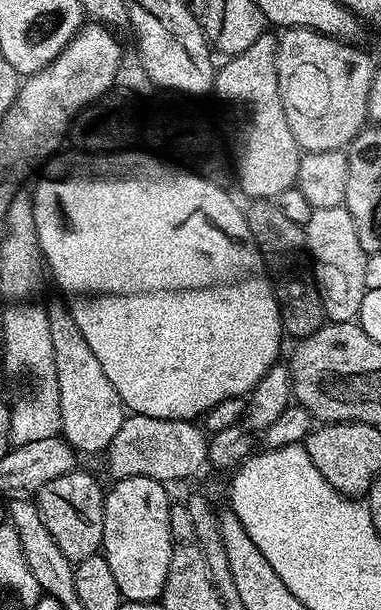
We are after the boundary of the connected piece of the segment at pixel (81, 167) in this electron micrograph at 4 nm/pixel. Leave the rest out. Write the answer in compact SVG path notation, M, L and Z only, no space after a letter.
M116 150L111 154L100 154L92 161L84 160L81 164L73 166L69 172L64 172L61 176L48 176L45 180L40 180L34 187L32 192L34 226L36 227L37 242L39 244L39 255L42 260L48 263L48 268L52 271L52 276L56 279L56 284L64 292L69 292L72 297L67 297L66 303L68 309L74 314L74 322L78 322L78 330L82 330L86 342L90 346L90 350L94 350L94 358L98 358L98 362L105 372L106 378L110 378L110 386L114 386L114 390L118 390L120 401L124 403L125 409L129 413L137 416L149 416L150 418L166 418L167 420L191 420L203 417L204 413L209 412L215 404L222 402L226 398L234 398L235 396L247 397L252 389L256 387L256 383L262 379L265 374L270 371L272 365L277 363L280 352L280 336L285 335L284 325L280 323L280 307L276 301L276 292L272 289L272 280L268 275L268 269L264 267L264 259L258 250L258 246L254 242L254 234L250 234L250 226L244 217L245 209L239 208L232 201L232 196L228 192L223 192L217 181L209 180L208 177L197 174L195 171L187 170L183 172L180 168L171 168L168 164L163 164L160 160L155 160L152 156L143 156L140 152L128 152L129 150Z

